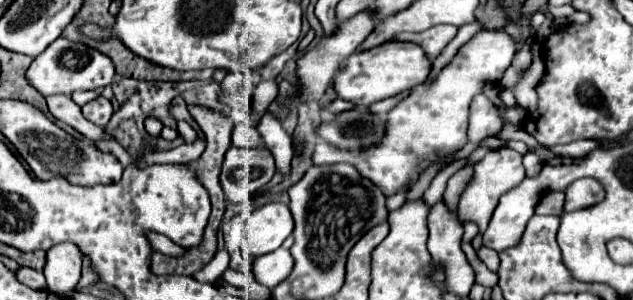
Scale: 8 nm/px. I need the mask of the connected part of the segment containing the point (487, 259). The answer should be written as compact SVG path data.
M482 246L478 252L478 258L488 266L488 270L492 270L492 272L496 272L498 270L498 264L500 264L500 260L498 260L498 252L496 250L492 250L492 248L486 248L486 246Z

